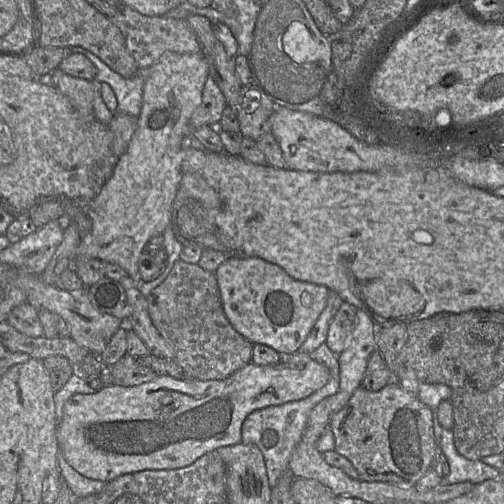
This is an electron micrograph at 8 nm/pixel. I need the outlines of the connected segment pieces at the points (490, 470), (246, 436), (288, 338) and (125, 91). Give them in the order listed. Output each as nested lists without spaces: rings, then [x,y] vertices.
[[[443,430],[439,449],[449,464],[449,475],[443,478],[439,485],[451,485],[461,482],[480,484],[487,480],[500,478],[500,470],[483,463],[481,460],[468,460],[461,456],[455,448],[451,430]]]
[[[324,343],[310,353],[310,357],[329,370],[330,379],[328,383],[302,400],[288,402],[279,406],[269,406],[250,413],[241,427],[242,443],[256,445],[263,455],[268,482],[271,488],[276,486],[281,475],[288,468],[292,452],[295,446],[301,441],[302,435],[306,429],[311,410],[321,400],[334,395],[339,389],[338,356]]]
[[[257,257],[228,258],[215,271],[224,313],[246,340],[274,349],[282,357],[299,352],[326,307],[329,289],[292,279],[280,267]]]
[[[69,47],[72,53],[86,56],[96,67],[94,82],[107,83],[115,93],[118,102],[117,112],[138,118],[142,106],[142,94],[146,79],[146,70],[139,70],[134,76],[124,78],[110,69],[92,52],[79,47]]]

